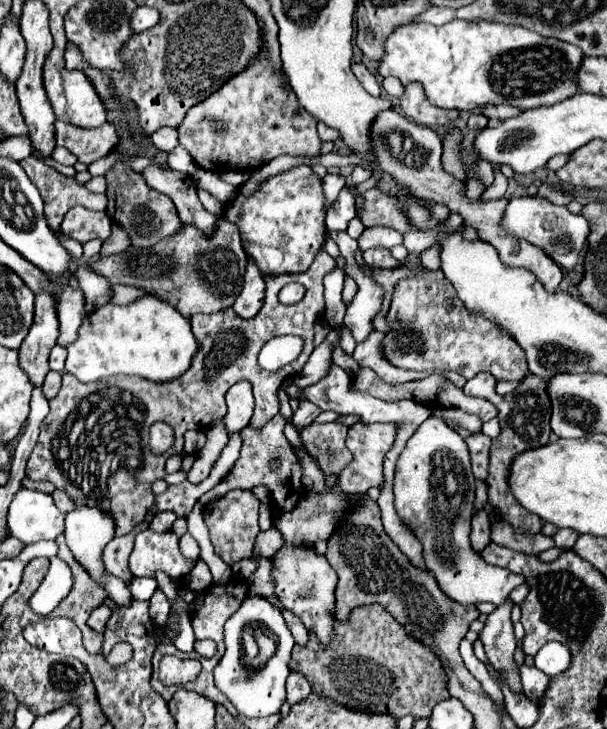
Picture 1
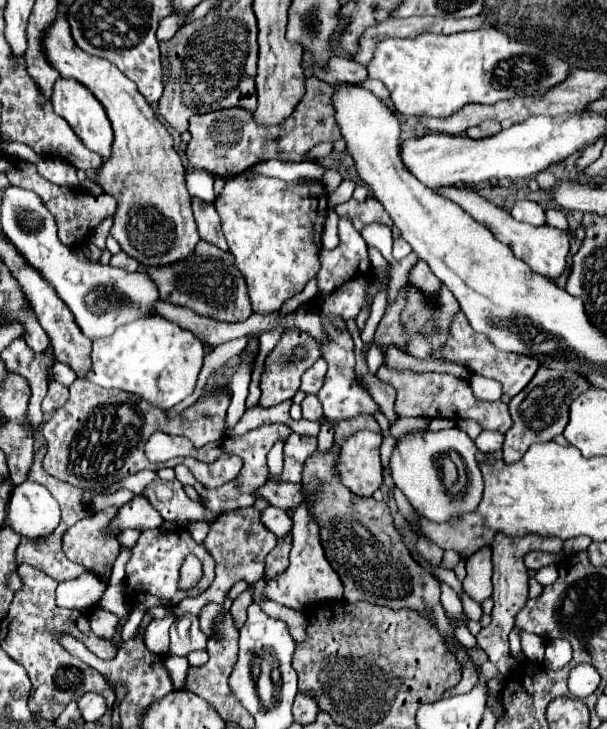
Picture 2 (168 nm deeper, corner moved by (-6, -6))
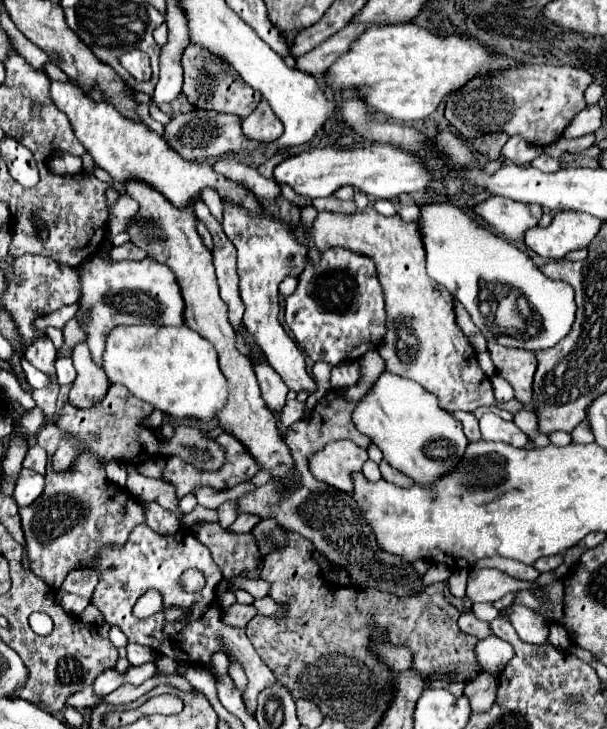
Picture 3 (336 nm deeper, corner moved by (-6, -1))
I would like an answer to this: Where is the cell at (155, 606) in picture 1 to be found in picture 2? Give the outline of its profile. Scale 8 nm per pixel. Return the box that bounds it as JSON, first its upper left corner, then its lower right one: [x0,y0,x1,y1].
[144,615,176,655]

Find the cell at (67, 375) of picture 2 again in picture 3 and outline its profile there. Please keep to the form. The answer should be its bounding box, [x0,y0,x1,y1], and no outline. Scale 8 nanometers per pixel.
[56,358,76,386]

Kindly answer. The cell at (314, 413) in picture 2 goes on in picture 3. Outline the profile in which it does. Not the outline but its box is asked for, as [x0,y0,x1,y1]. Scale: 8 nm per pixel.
[222,194,316,392]

